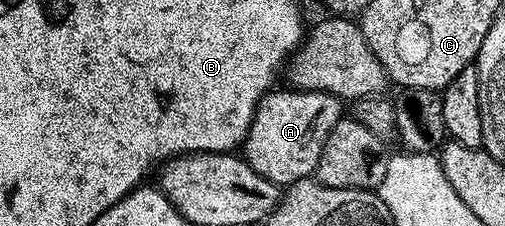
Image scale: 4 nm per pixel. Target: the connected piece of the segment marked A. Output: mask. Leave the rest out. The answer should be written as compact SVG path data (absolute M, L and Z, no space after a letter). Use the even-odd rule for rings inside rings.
M274 88L258 101L253 122L243 142L243 156L246 163L259 175L263 175L263 179L271 179L271 183L275 183L278 187L291 186L316 170L319 155L331 135L331 127L335 127L335 123L339 123L343 116L342 98L319 91L284 88Z

